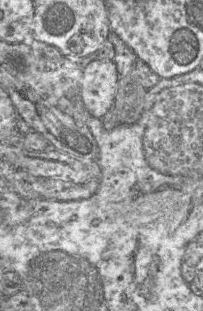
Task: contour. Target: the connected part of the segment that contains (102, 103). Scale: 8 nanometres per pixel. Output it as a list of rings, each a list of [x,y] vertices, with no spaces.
[[[94,60],[83,69],[80,96],[92,116],[102,119],[112,108],[118,81],[114,60]]]

